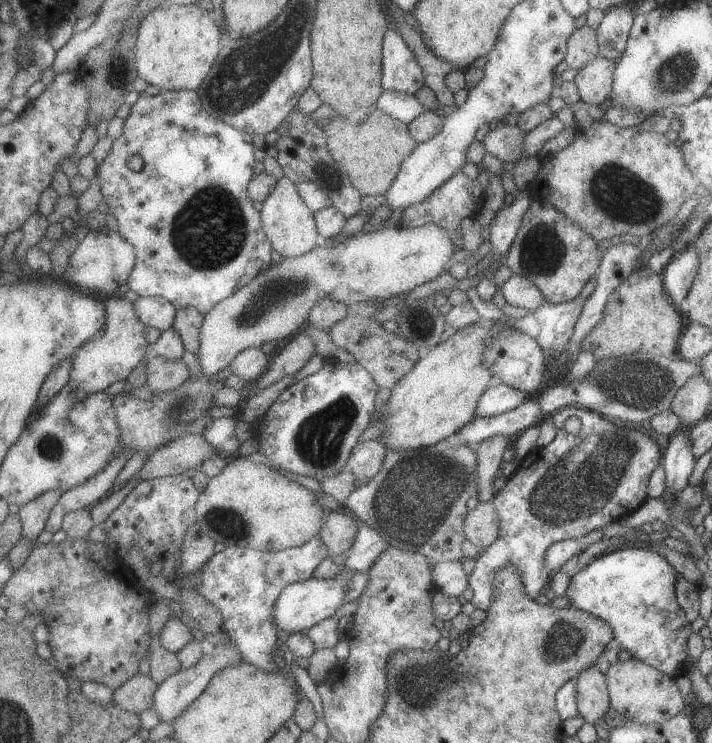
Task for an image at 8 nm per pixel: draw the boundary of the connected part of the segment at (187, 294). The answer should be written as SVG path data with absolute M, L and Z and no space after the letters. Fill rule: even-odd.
M149 85L139 94L137 101L131 106L125 132L114 141L111 154L105 158L105 162L100 166L100 171L96 173L96 176L101 177L103 202L109 207L109 214L114 216L117 221L118 231L125 237L125 240L135 246L137 260L135 270L129 277L129 288L141 297L163 297L176 305L177 309L193 307L206 315L222 300L233 296L243 286L253 282L256 276L261 275L261 272L265 272L273 266L273 258L271 258L274 249L272 240L264 230L261 211L255 210L254 200L249 192L249 186L255 175L253 167L258 161L256 151L253 135L241 132L224 120L217 120L217 117L211 116L205 110L198 90L168 91L159 88L159 86ZM131 156L141 156L145 161L145 166L139 173L132 172L129 167L128 162Z

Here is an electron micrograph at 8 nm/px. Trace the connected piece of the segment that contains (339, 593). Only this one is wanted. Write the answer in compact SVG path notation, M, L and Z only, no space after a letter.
M341 566L341 570L337 572L337 576L329 578L329 580L311 577L305 582L296 582L285 588L283 594L281 594L281 598L275 604L275 614L273 614L275 626L280 631L279 636L288 636L295 634L295 632L309 630L315 624L319 624L319 622L323 622L329 616L333 616L335 611L349 600L345 596L345 592L349 592L347 582L349 582L349 578L353 574L355 574L353 570Z

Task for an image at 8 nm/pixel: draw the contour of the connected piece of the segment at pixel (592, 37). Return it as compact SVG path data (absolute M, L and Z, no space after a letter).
M582 26L575 29L566 42L564 60L568 68L581 70L588 62L599 55L596 30Z

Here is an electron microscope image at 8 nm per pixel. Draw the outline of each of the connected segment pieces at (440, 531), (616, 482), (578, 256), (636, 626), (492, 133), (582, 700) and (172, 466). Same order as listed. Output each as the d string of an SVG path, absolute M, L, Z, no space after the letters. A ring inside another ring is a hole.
M445 439L425 448L391 450L384 456L381 468L373 478L365 486L355 487L345 498L344 510L348 510L360 524L367 524L393 548L422 554L431 563L463 560L461 544L466 541L463 532L463 520L467 514L465 502L477 494L475 468L477 454L474 446L451 446Z
M573 405L555 411L551 417L556 428L553 440L546 446L537 447L518 459L518 464L507 482L499 492L494 492L492 502L499 518L498 538L491 546L480 551L475 559L473 570L467 575L467 584L472 590L470 603L481 611L486 611L491 604L495 570L501 570L503 566L513 566L521 578L523 592L528 597L536 596L541 592L548 576L543 554L550 544L579 538L610 522L619 521L639 508L639 505L648 498L647 480L649 474L659 464L661 454L657 444L645 431L644 423L629 422L626 425L619 418L610 418L605 422L591 410ZM569 416L575 416L581 424L581 429L575 436L563 429L563 422Z
M531 201L521 217L515 238L503 258L513 275L523 276L541 292L551 304L569 302L578 296L585 282L596 274L599 266L597 244L589 234L557 212L547 202Z
M654 547L623 548L602 554L576 571L564 595L570 607L603 620L611 628L613 639L631 657L676 679L686 673L687 639L692 632L677 604L675 574L669 562L659 556Z
M498 124L483 137L484 150L502 163L515 163L523 159L523 138L526 133L516 126Z
M596 664L579 672L575 682L575 700L578 714L584 722L594 724L603 720L609 709L608 690L604 674Z
M204 434L185 435L157 448L136 475L140 481L191 473L219 451Z

